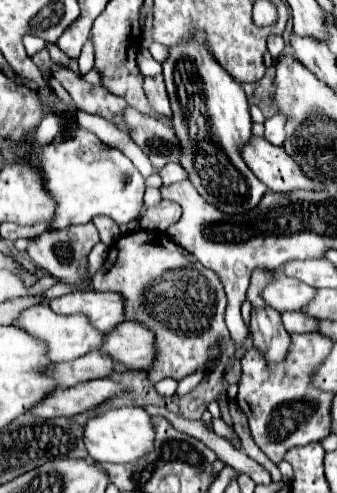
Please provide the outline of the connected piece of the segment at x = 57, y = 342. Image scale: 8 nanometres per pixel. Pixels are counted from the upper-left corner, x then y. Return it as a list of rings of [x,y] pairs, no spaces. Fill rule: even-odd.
[[[39,304],[21,312],[21,316],[17,318],[17,326],[25,328],[31,336],[45,340],[49,358],[53,362],[69,362],[69,360],[75,360],[77,356],[85,356],[87,352],[101,350],[103,338],[105,338],[105,334],[99,332],[85,314],[73,314],[73,316],[55,314],[47,304]]]

